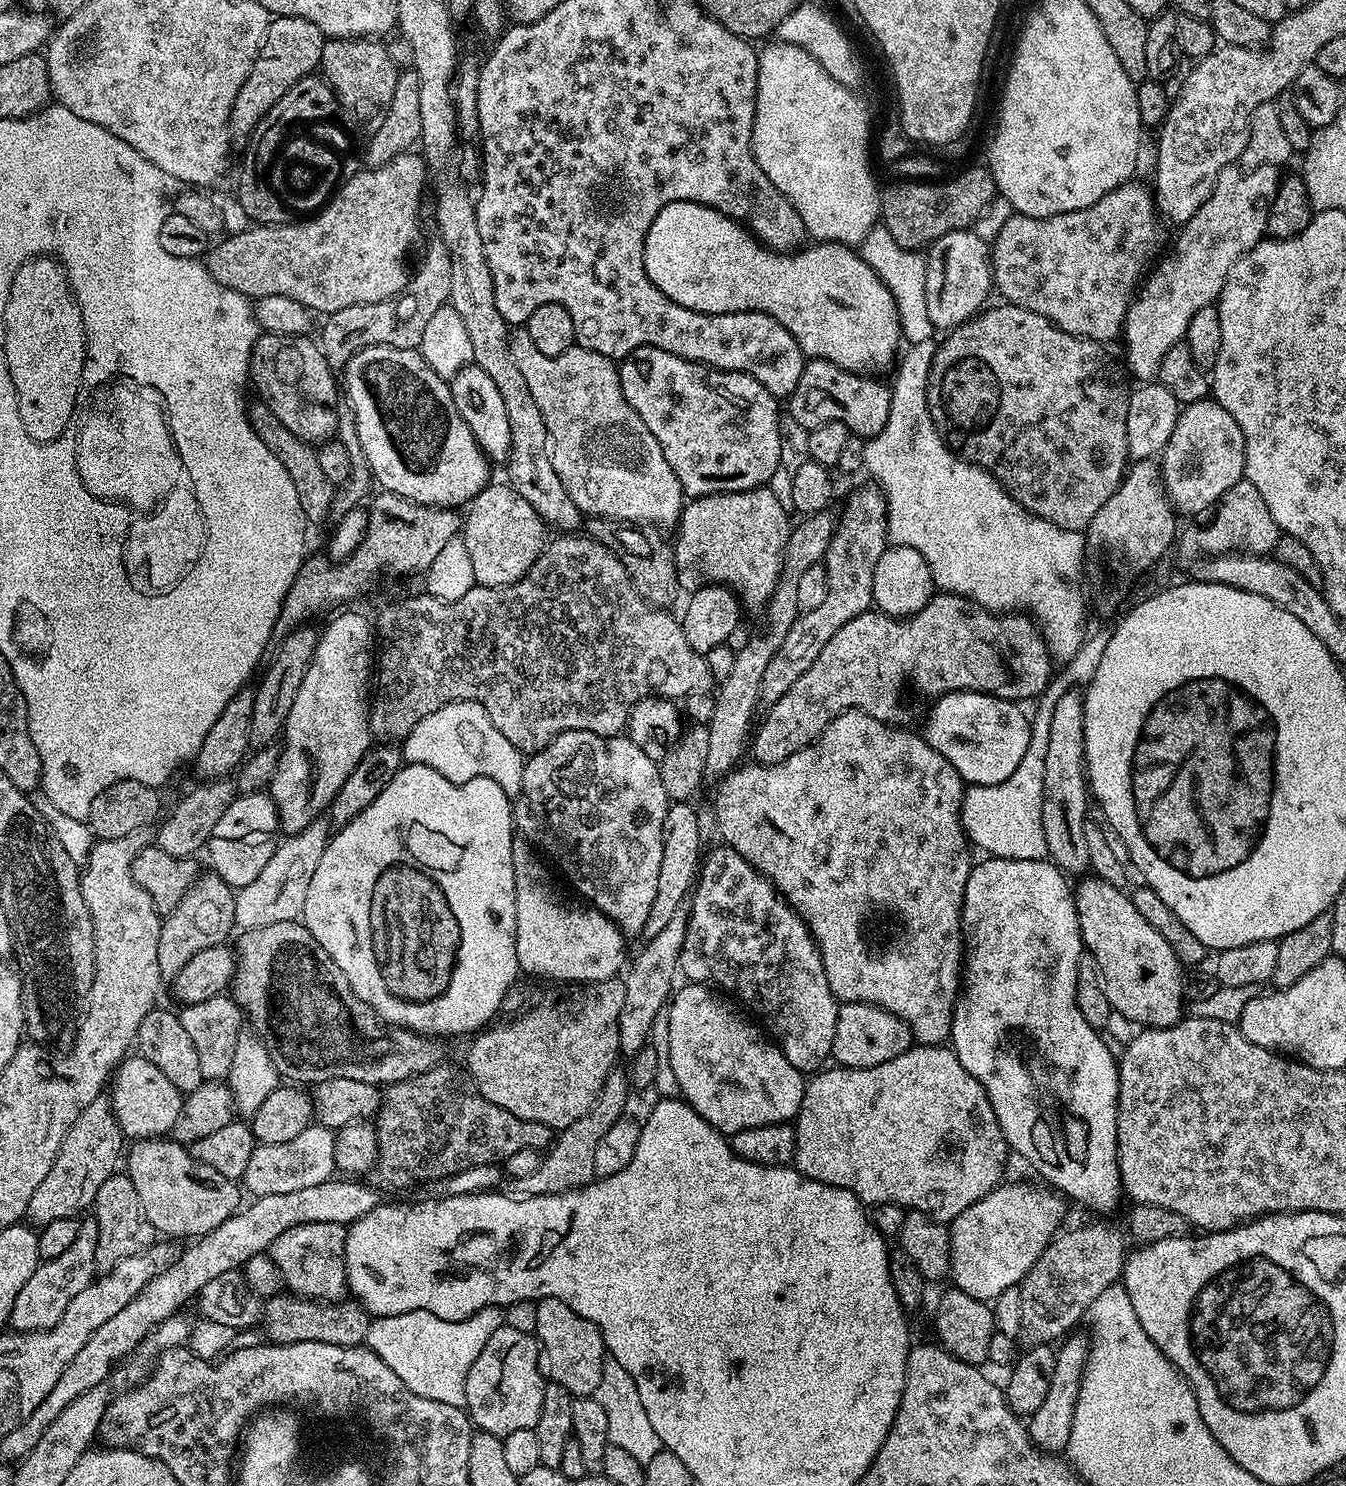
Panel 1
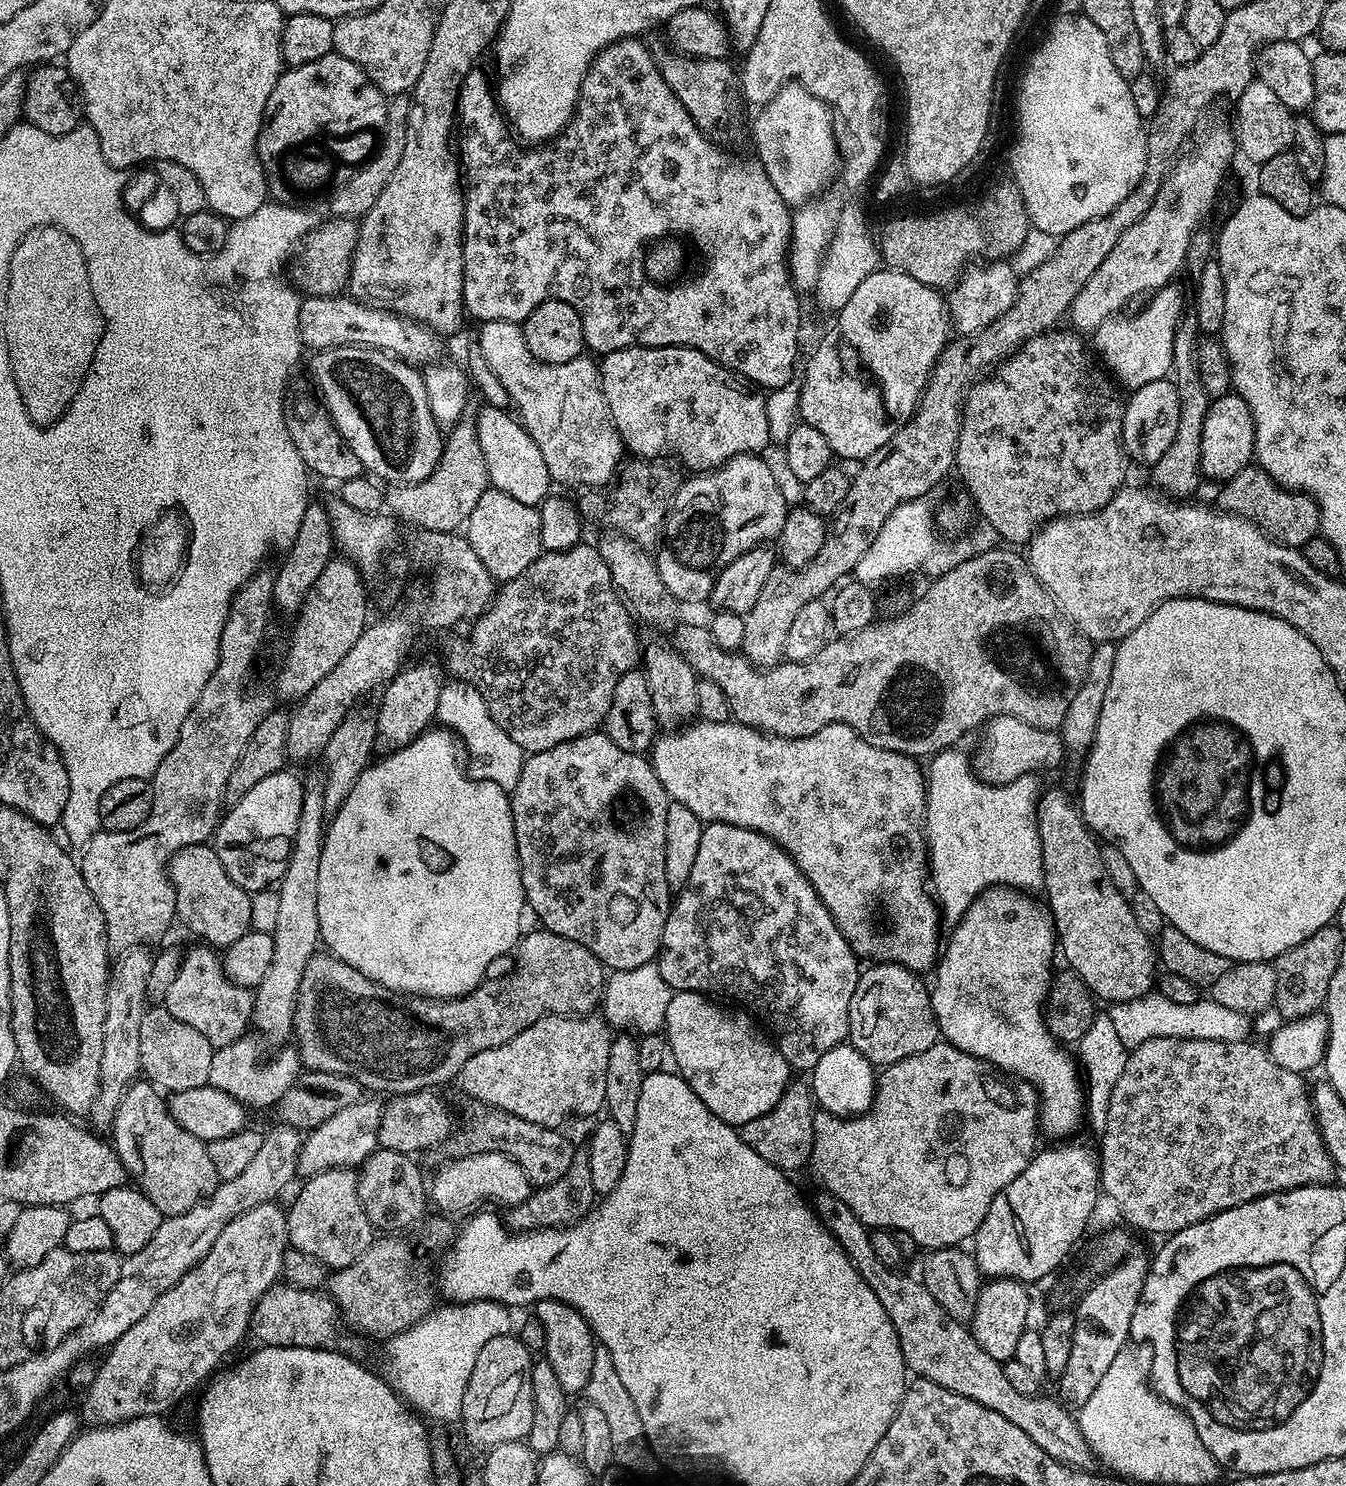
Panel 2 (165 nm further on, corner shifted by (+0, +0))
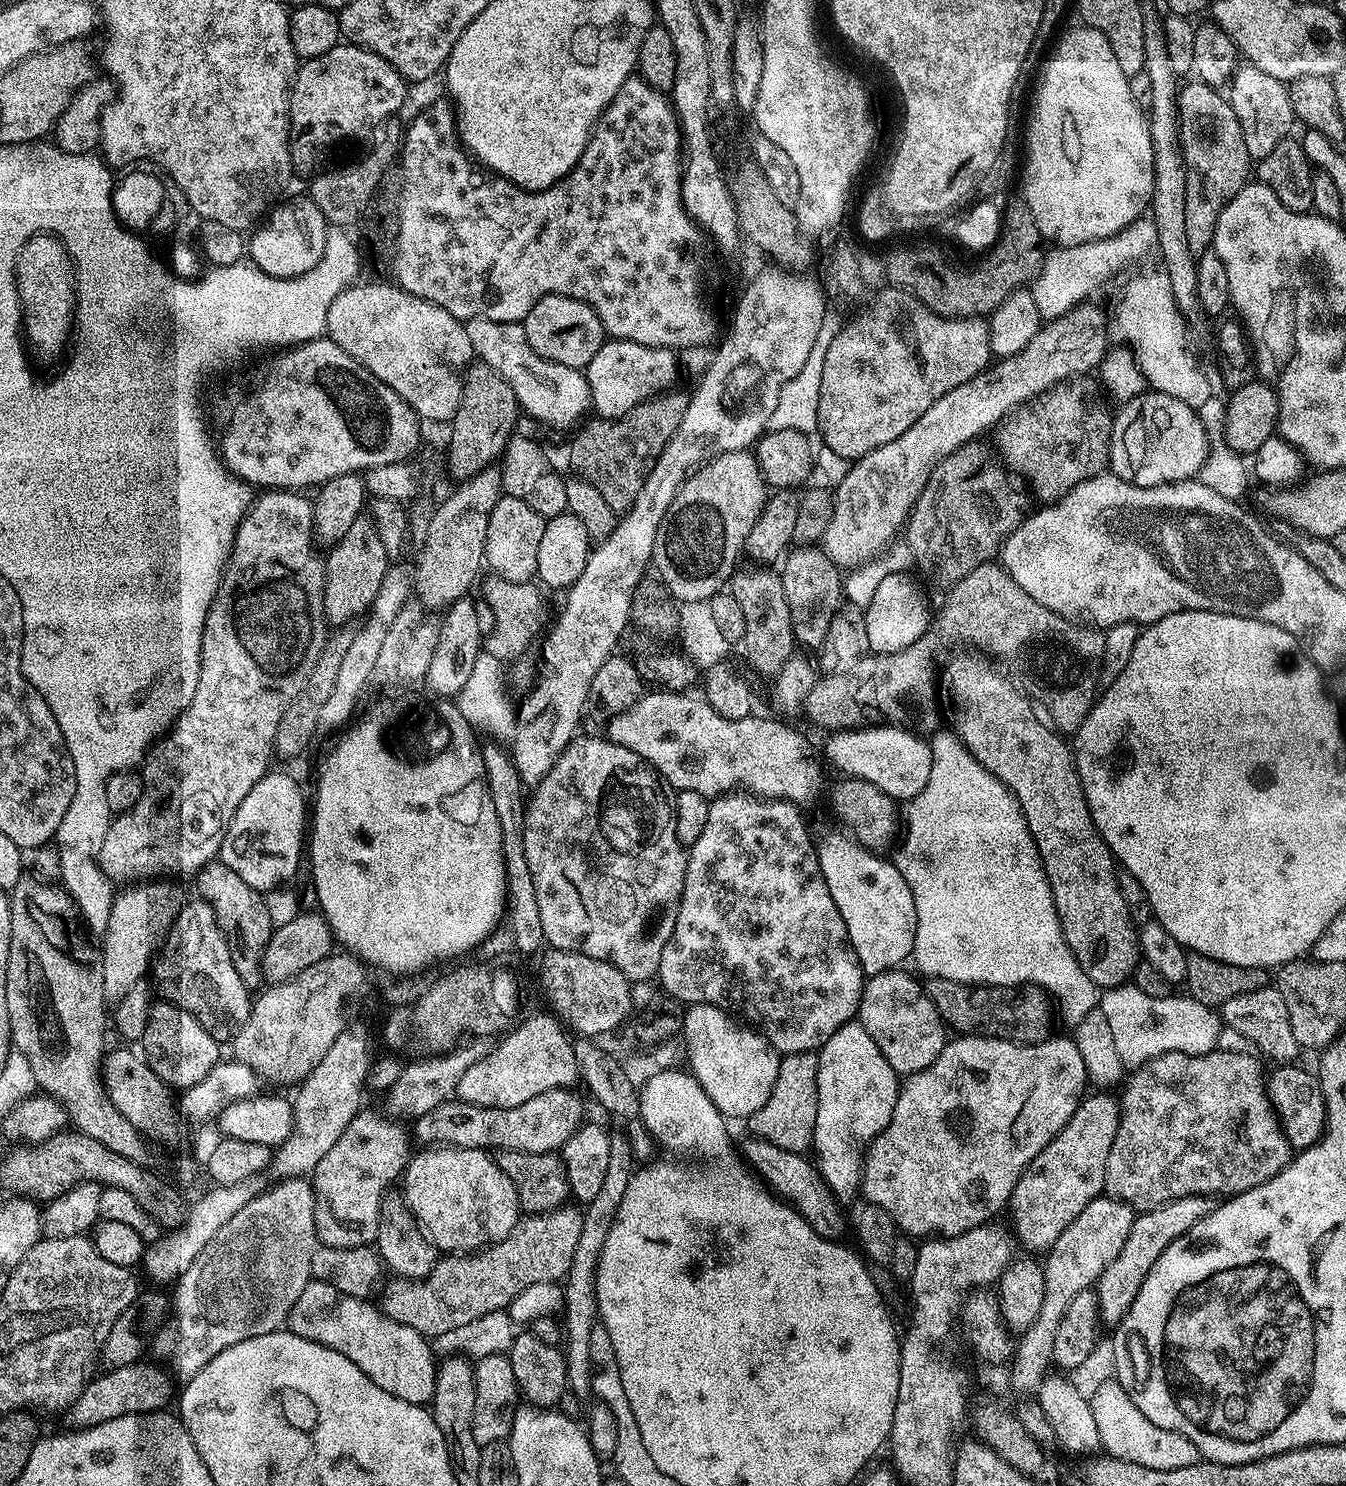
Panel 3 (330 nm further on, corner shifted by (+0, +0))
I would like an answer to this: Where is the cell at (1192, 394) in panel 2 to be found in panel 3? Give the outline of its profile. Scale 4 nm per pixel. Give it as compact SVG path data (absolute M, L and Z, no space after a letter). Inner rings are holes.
M1198 78L1179 89L1180 141L1186 166L1186 242L1194 257L1212 248L1222 210L1249 183L1254 168L1232 105Z

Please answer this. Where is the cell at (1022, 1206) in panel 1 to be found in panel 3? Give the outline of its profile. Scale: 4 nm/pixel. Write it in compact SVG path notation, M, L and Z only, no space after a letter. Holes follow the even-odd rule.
M1089 1095L1080 1101L1070 1122L1066 1122L1064 1129L1048 1143L1046 1150L1042 1150L1042 1154L1038 1154L1038 1158L1028 1164L1028 1169L1018 1178L1012 1197L1008 1199L1007 1211L1012 1212L1012 1228L1021 1246L1032 1251L1029 1253L1047 1253L1054 1242L1058 1242L1058 1234L1062 1234L1062 1230L1066 1230L1066 1226L1070 1226L1070 1222L1074 1222L1074 1218L1078 1218L1078 1214L1082 1214L1082 1210L1086 1210L1086 1206L1090 1206L1090 1202L1105 1191L1106 1162L1110 1158L1110 1146L1114 1146L1120 1109L1117 1101L1108 1097L1110 1095L1094 1095L1098 1096Z

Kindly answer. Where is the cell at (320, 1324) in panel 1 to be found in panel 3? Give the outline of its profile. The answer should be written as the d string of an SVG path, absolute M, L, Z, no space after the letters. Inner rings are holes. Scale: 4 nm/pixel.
M561 1206L550 1210L549 1212L537 1212L535 1214L525 1215L516 1224L516 1229L511 1232L506 1238L499 1240L497 1244L487 1245L483 1250L477 1251L475 1254L467 1257L468 1264L451 1264L451 1259L437 1259L434 1270L430 1270L430 1274L425 1280L406 1280L403 1278L392 1278L392 1281L384 1288L384 1293L378 1299L378 1307L390 1318L394 1318L394 1322L402 1322L402 1326L410 1326L414 1330L418 1330L424 1336L429 1338L439 1338L448 1336L450 1330L458 1330L462 1326L466 1326L470 1322L474 1322L478 1318L482 1318L482 1314L490 1314L491 1312L503 1312L507 1309L510 1302L514 1302L514 1298L518 1298L518 1294L522 1294L522 1290L526 1290L526 1286L534 1286L534 1282L550 1282L551 1280L560 1282L568 1275L570 1270L570 1262L574 1258L574 1249L578 1247L578 1237L582 1234L582 1222L584 1221L583 1211L578 1207L568 1208L569 1206Z

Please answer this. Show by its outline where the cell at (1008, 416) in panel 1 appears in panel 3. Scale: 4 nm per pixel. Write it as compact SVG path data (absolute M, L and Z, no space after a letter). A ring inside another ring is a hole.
M1073 378L1054 385L1039 397L1038 402L1021 407L1020 417L1017 420L1005 418L995 429L994 448L1001 465L1009 473L1017 472L1032 487L1033 494L1038 499L1044 500L1040 502L1055 502L1062 499L1067 492L1074 490L1074 486L1078 486L1084 480L1094 479L1109 467L1114 412L1113 409L1108 409L1109 401L1101 385L1095 379L1092 379L1093 381L1088 379L1092 378Z

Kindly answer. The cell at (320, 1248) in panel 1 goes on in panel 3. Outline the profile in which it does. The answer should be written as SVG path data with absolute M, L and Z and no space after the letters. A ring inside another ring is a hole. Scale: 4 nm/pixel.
M367 1110L357 1112L350 1126L346 1126L342 1138L338 1138L338 1142L330 1146L330 1151L323 1156L322 1162L318 1162L318 1166L310 1174L314 1194L316 1239L323 1247L363 1248L375 1241L380 1221L380 1206L386 1198L388 1183L391 1180L399 1181L403 1177L404 1169L407 1168L410 1159L408 1136L399 1128L401 1125L389 1119L383 1119Z

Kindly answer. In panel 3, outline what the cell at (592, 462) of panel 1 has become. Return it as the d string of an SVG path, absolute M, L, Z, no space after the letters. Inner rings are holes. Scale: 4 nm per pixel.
M479 316L467 321L464 329L470 334L470 346L479 363L490 366L490 370L506 381L523 411L525 408L534 419L552 428L568 428L581 423L580 412L587 413L592 403L588 378L581 369L562 366L538 355L530 342L526 342L523 323L494 322Z

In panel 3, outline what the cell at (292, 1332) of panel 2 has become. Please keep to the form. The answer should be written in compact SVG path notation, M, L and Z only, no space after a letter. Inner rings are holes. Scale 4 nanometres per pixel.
M311 1280L302 1290L298 1302L290 1310L286 1321L287 1331L298 1334L310 1342L318 1342L330 1350L338 1350L338 1354L346 1354L362 1374L366 1374L386 1394L394 1394L394 1398L402 1398L402 1402L431 1405L432 1396L436 1393L436 1369L438 1360L432 1357L432 1348L429 1337L410 1326L402 1326L402 1322L394 1322L384 1312L380 1311L375 1303L367 1304L367 1299L350 1294L342 1294L342 1290L334 1290L332 1284L321 1280Z

